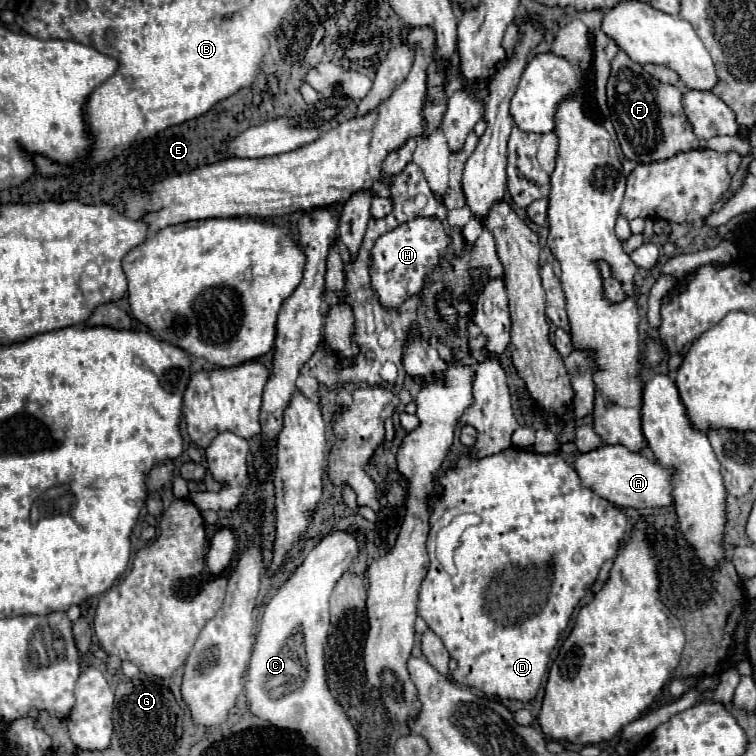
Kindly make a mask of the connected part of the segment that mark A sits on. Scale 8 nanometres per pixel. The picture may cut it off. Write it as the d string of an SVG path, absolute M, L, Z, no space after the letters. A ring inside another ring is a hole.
M601 444L591 452L577 454L573 468L581 480L581 486L593 490L597 496L621 508L663 508L673 504L673 470L663 468L657 462L651 462L643 454L631 452L621 444Z

